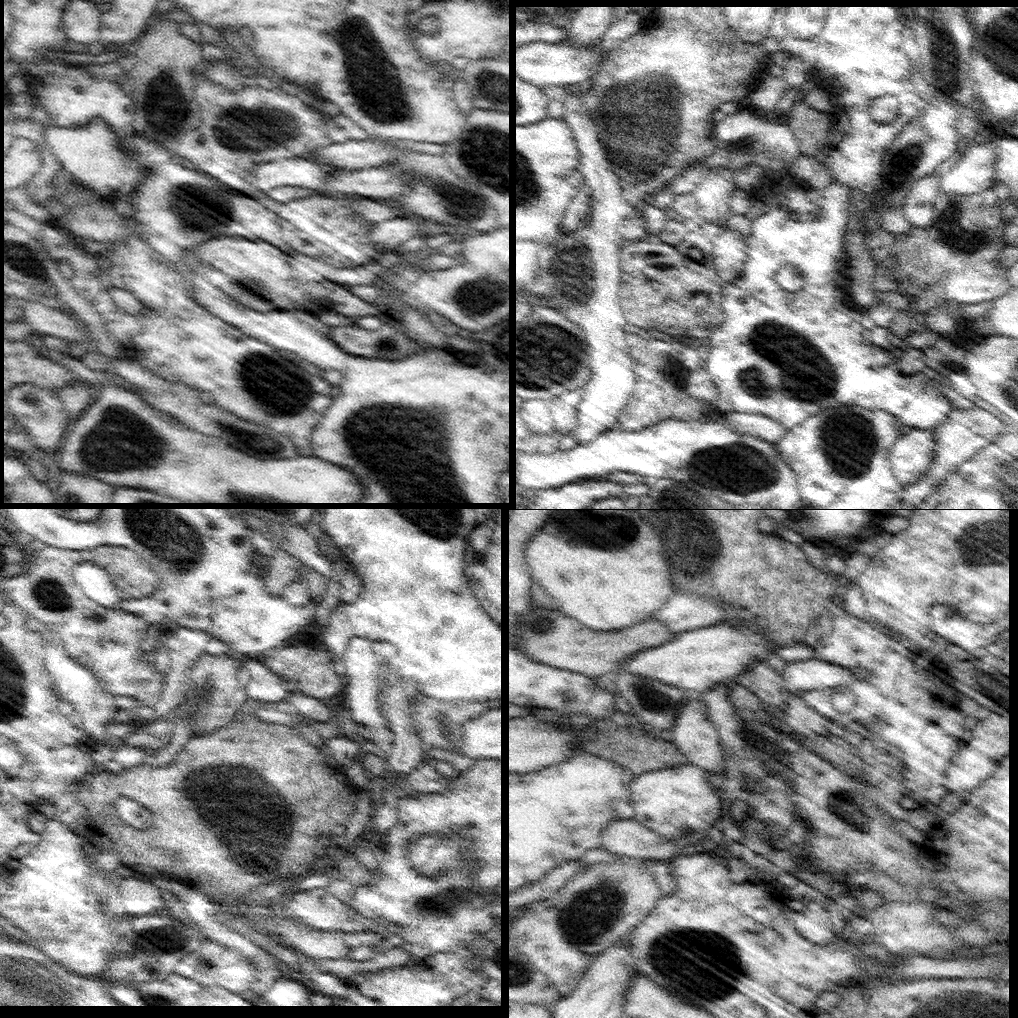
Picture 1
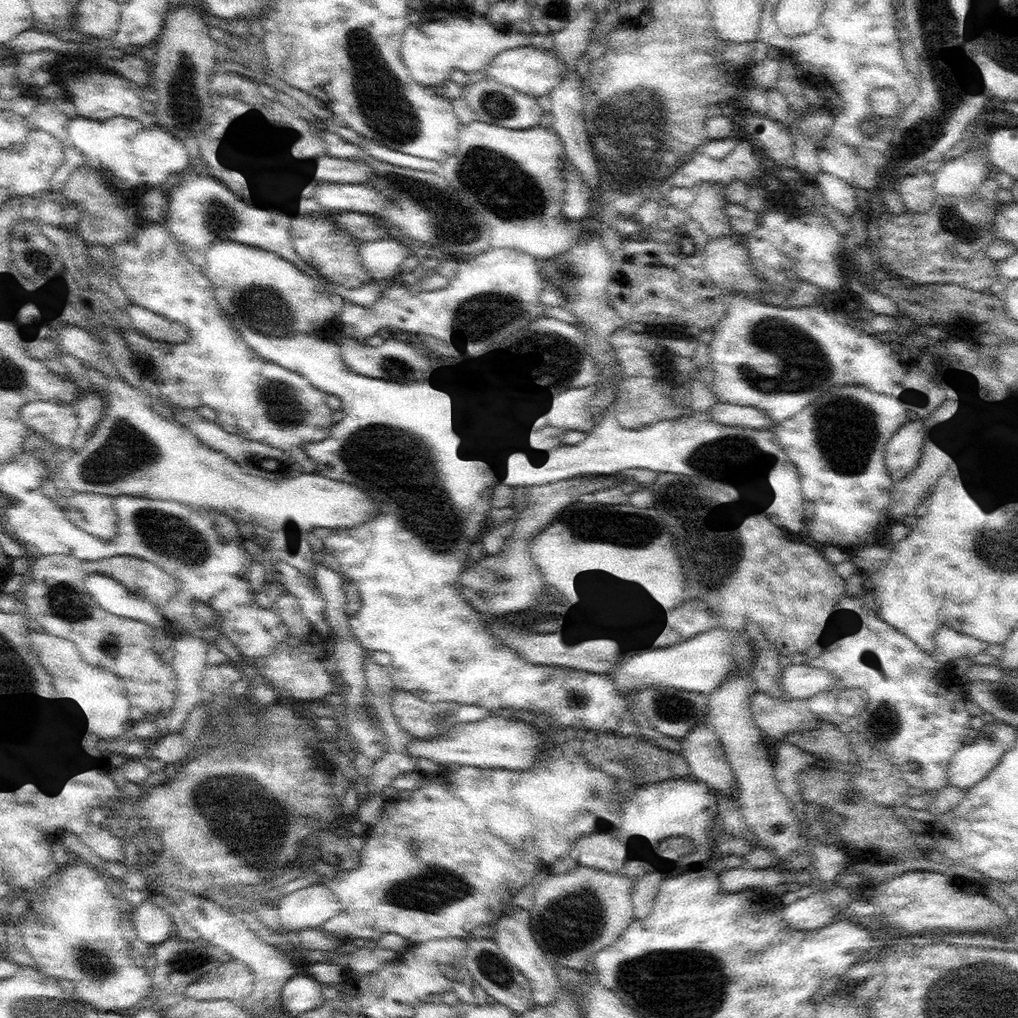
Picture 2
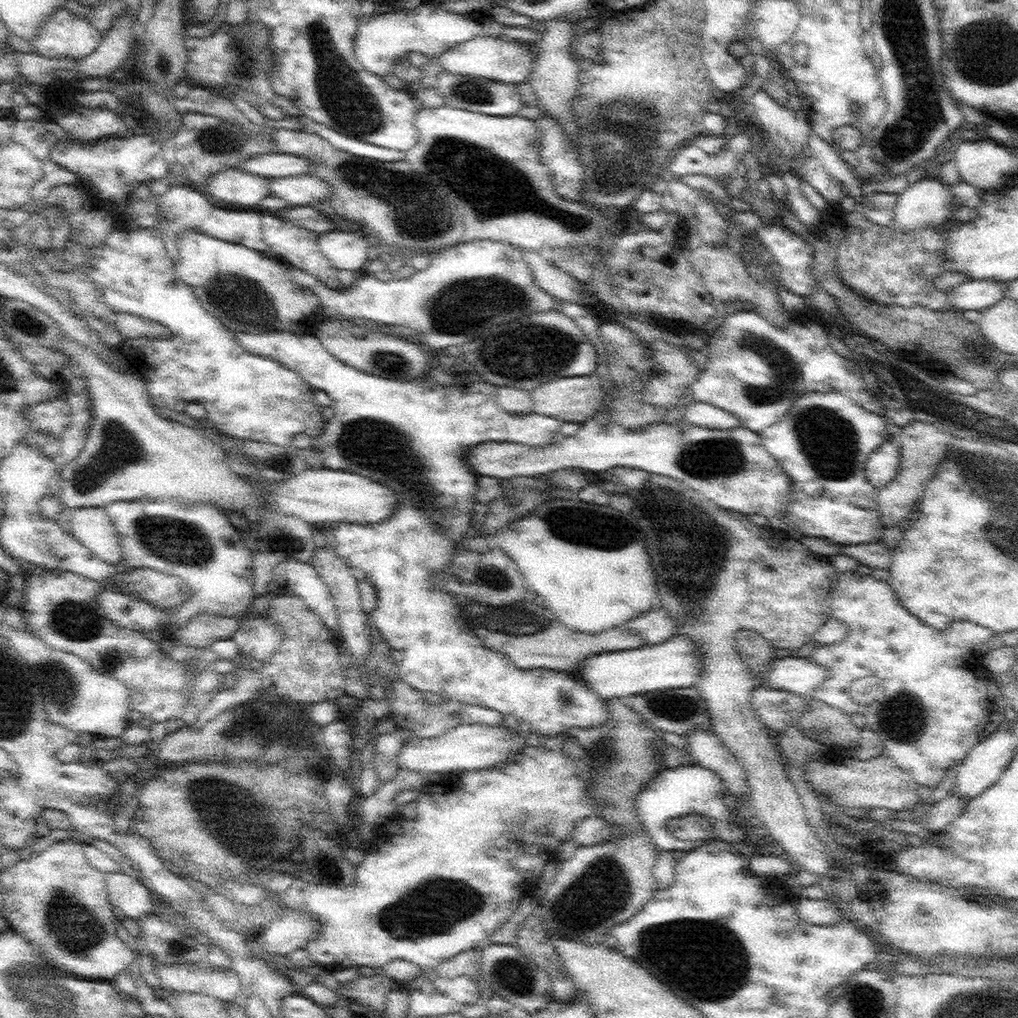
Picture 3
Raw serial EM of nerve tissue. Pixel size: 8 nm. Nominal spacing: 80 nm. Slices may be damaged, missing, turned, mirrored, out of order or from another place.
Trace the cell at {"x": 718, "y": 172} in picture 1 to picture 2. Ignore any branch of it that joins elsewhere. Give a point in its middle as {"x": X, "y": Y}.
{"x": 710, "y": 209}

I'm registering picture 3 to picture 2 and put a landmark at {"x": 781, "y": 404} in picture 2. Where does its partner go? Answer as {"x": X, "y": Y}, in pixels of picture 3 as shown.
{"x": 764, "y": 410}

